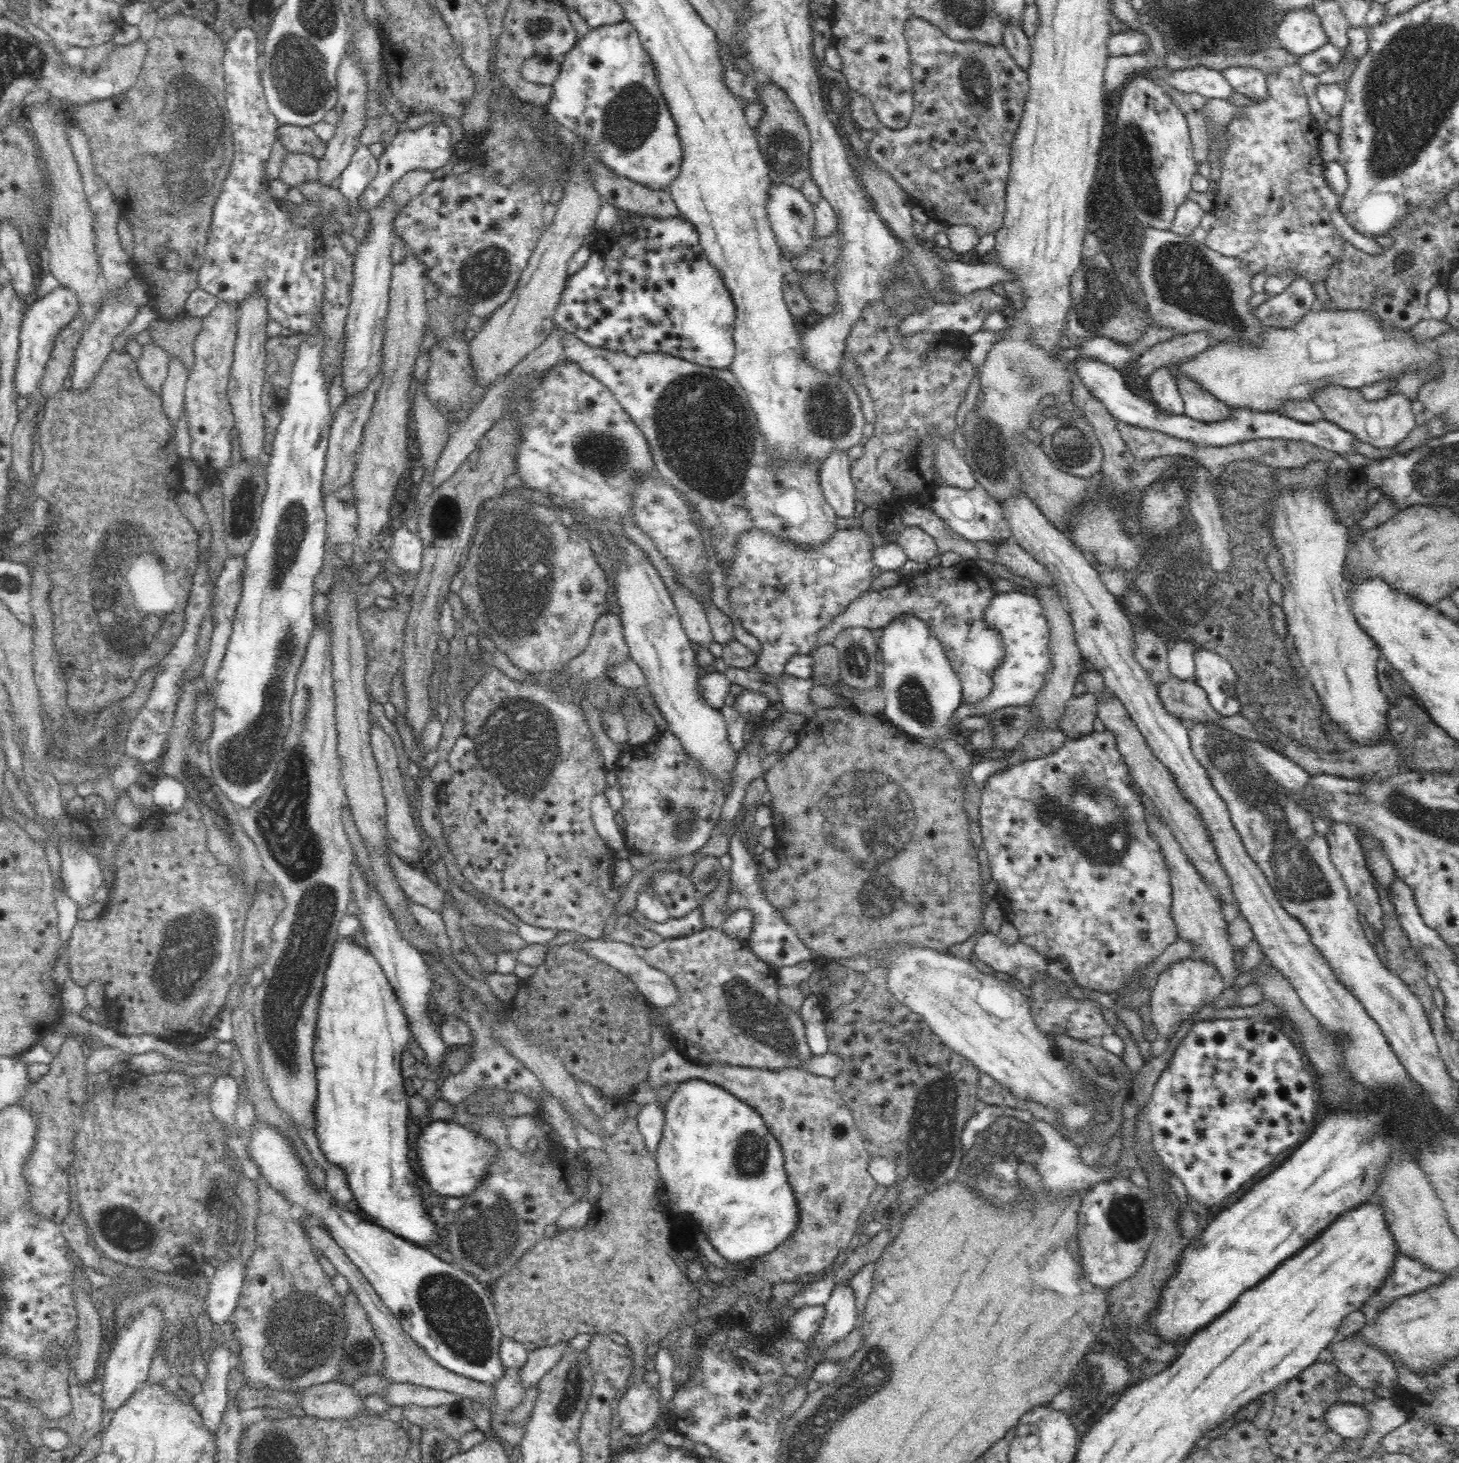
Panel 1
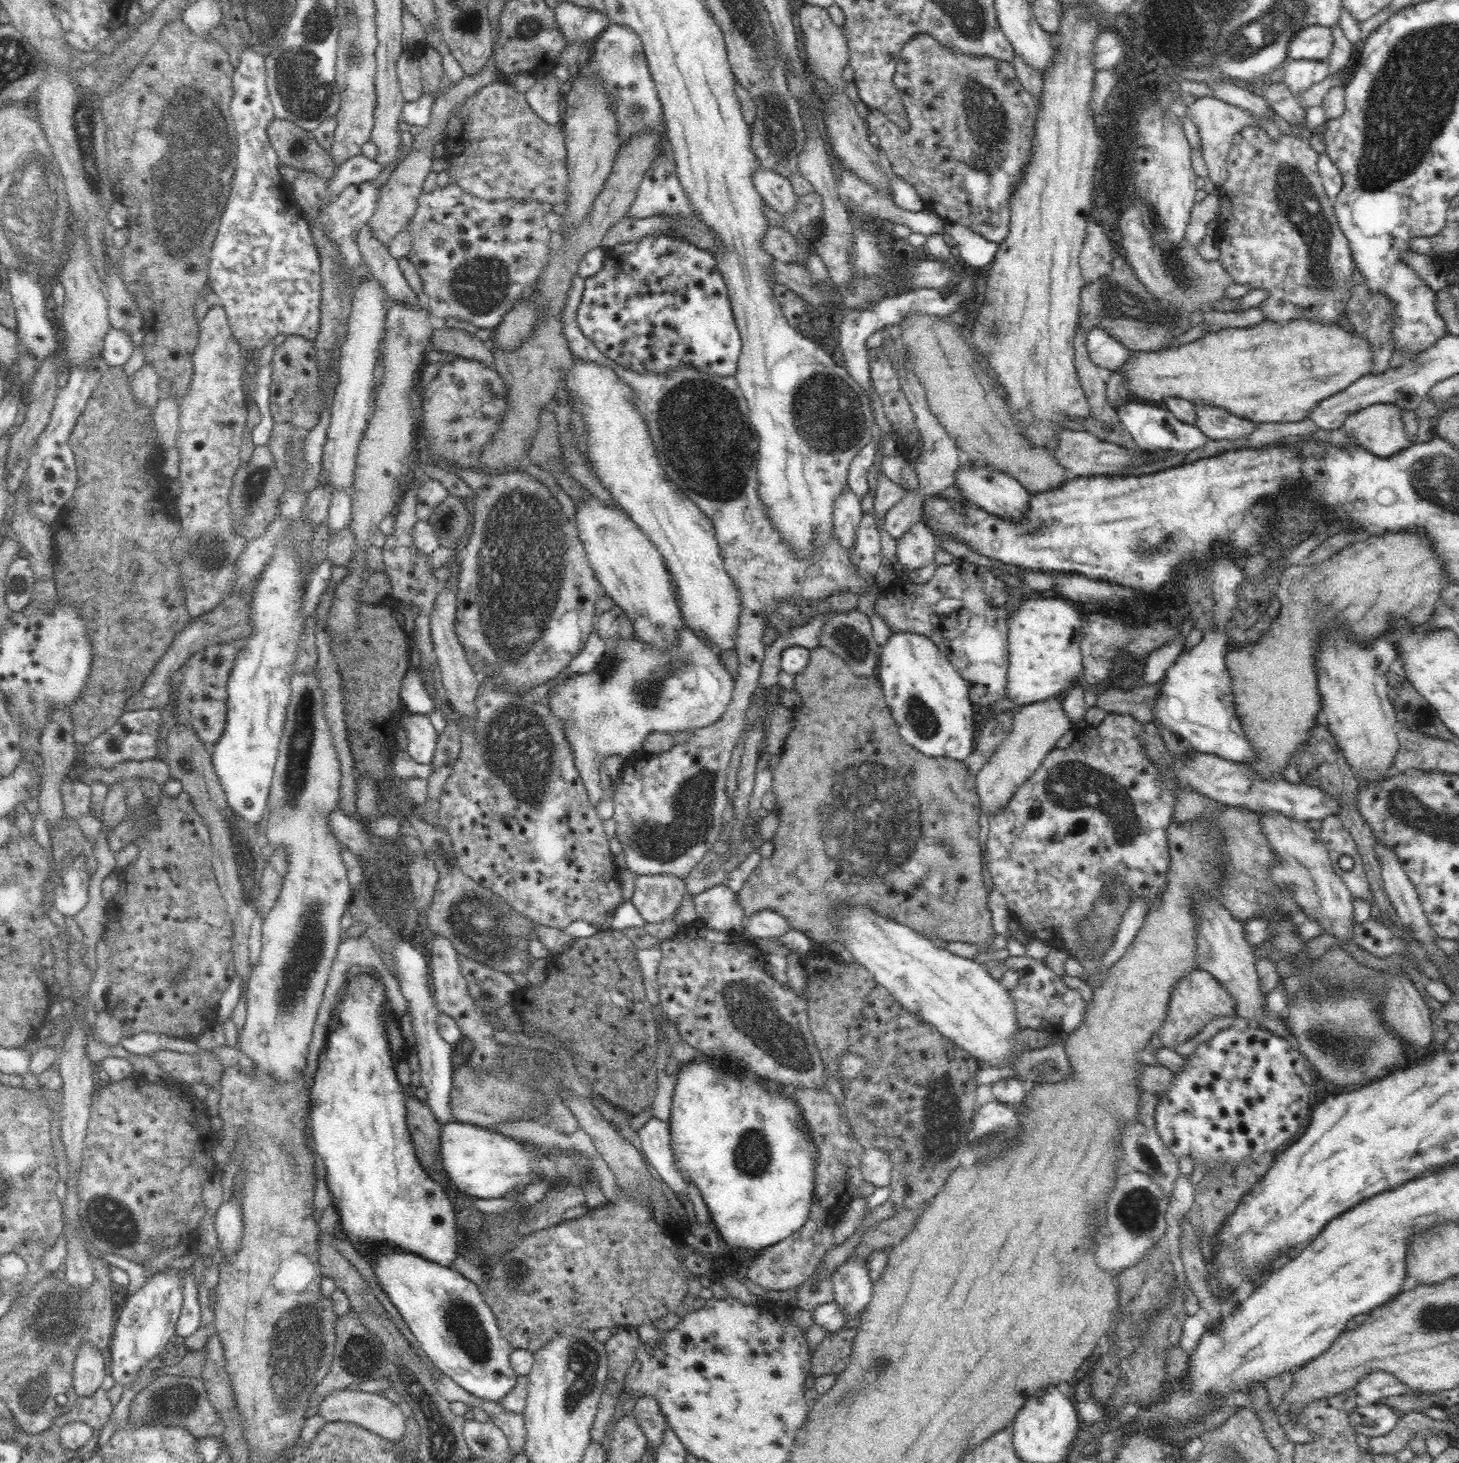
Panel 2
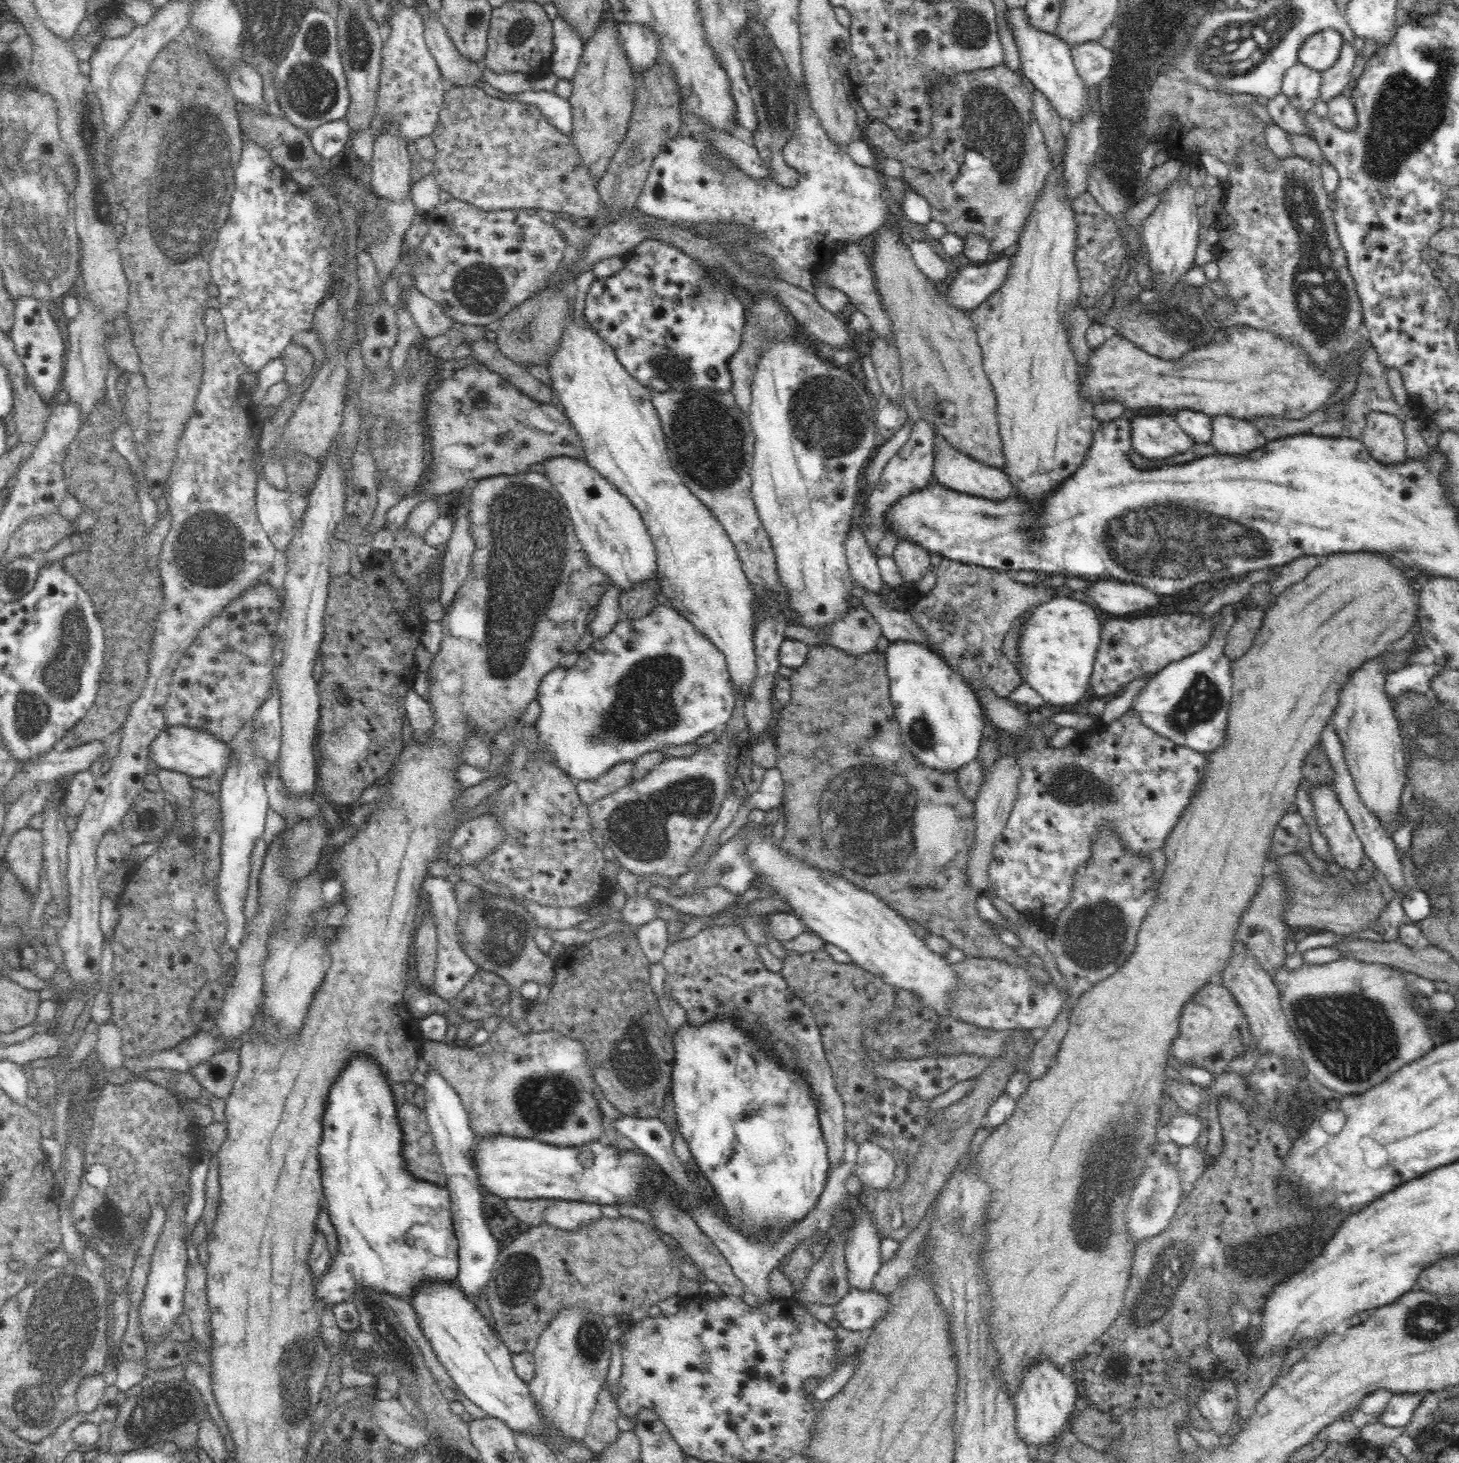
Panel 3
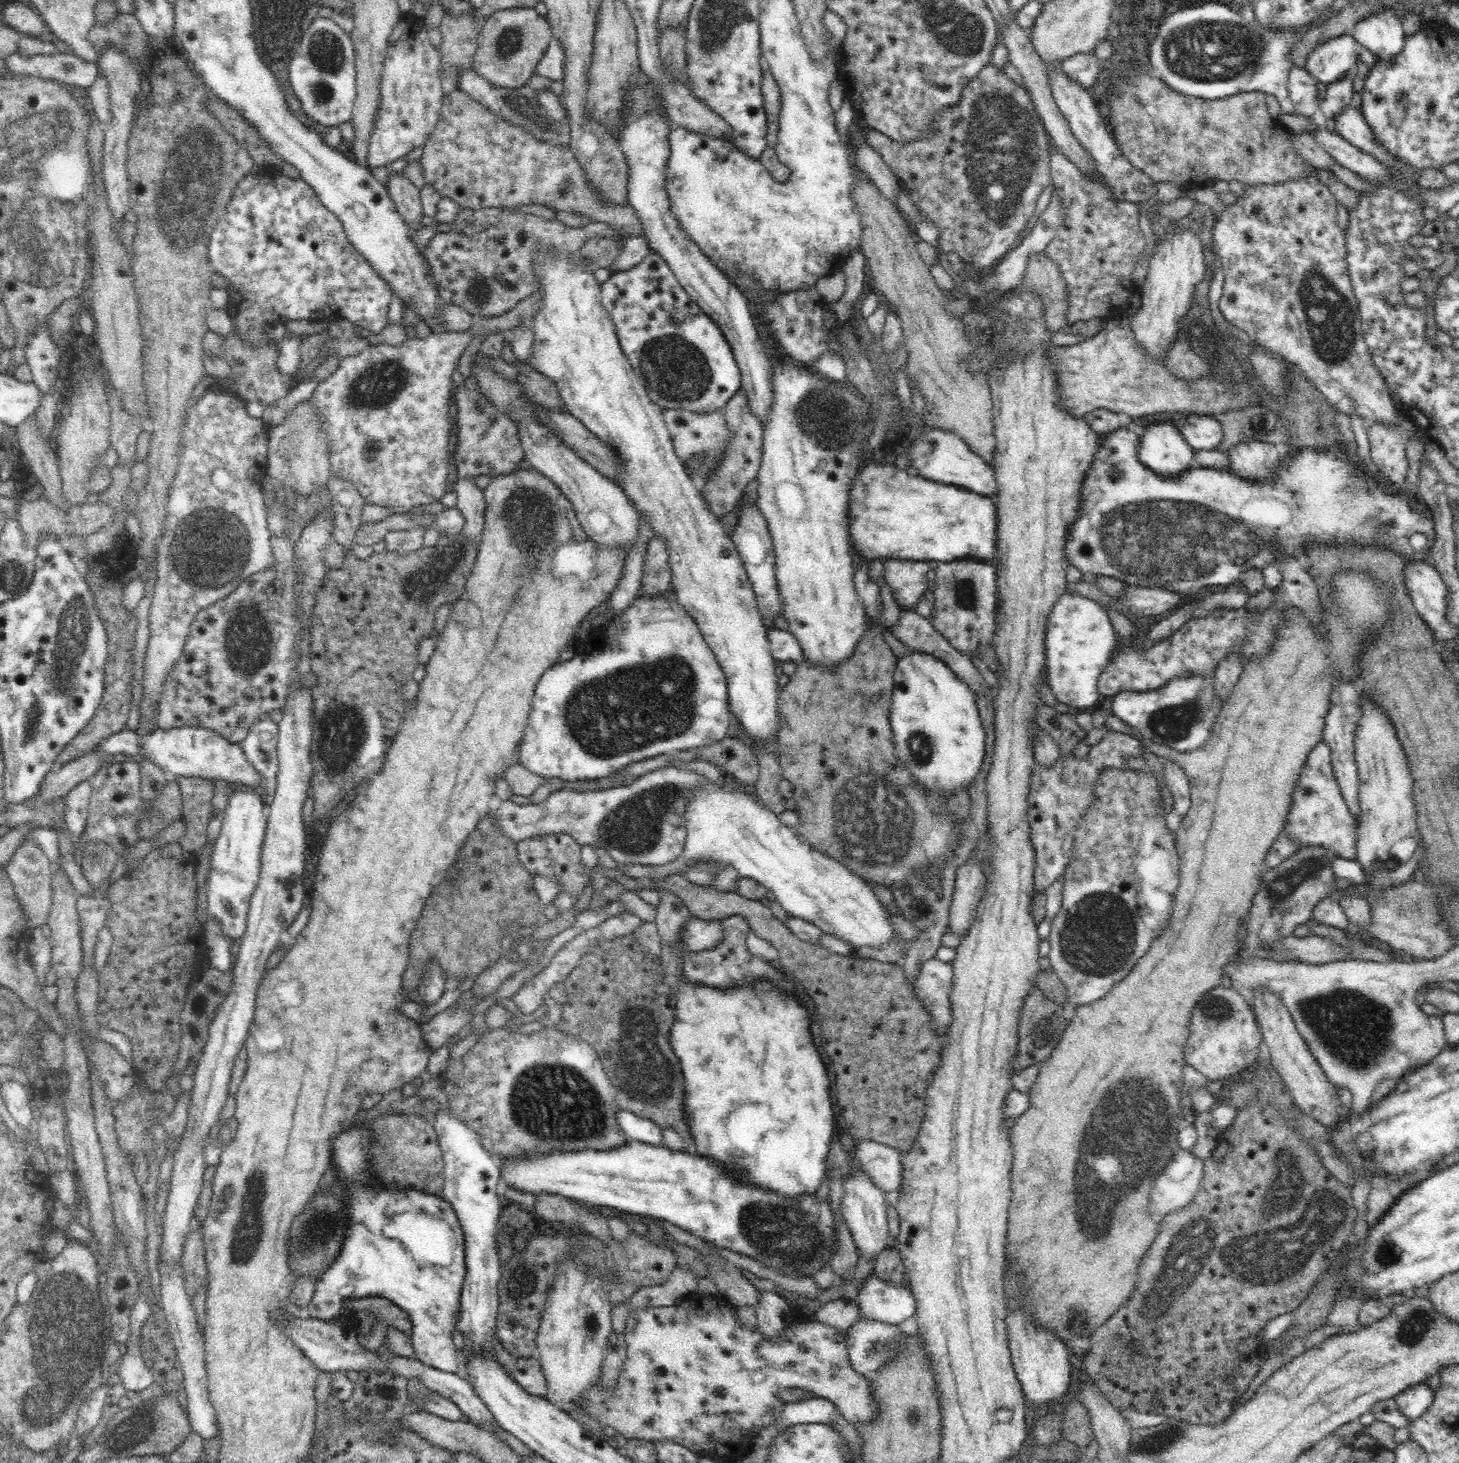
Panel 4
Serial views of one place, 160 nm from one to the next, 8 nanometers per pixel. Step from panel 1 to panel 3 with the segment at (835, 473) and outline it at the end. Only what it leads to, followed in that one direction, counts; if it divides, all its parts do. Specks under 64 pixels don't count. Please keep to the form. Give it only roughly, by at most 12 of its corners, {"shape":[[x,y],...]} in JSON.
{"shape":[[850,526],[845,555],[854,582],[878,593],[883,584],[876,553]]}

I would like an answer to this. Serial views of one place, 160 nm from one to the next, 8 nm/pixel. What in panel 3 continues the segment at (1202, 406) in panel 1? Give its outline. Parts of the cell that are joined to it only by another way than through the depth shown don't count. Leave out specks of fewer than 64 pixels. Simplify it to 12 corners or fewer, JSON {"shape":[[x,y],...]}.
{"shape":[[1211,417],[1209,448],[1241,455],[1263,448],[1262,431],[1248,419]]}

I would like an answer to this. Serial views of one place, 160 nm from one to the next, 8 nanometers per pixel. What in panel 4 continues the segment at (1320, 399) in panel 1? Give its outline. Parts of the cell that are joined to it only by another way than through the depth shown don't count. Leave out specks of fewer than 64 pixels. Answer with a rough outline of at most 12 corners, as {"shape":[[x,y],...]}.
{"shape":[[1414,424],[1367,425],[1373,463],[1393,484],[1405,484],[1407,441]]}

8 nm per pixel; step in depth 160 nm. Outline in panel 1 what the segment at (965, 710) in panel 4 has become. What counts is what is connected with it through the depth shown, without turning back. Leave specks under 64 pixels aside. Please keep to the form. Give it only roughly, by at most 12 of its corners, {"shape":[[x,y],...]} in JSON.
{"shape":[[929,624],[878,640],[884,718],[912,740],[958,734],[961,680]]}

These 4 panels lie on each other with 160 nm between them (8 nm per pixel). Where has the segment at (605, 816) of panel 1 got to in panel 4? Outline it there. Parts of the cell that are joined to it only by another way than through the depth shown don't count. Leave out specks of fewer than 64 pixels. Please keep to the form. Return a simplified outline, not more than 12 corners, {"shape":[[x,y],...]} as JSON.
{"shape":[[668,590],[533,694],[519,763],[600,779],[728,737],[726,675]]}

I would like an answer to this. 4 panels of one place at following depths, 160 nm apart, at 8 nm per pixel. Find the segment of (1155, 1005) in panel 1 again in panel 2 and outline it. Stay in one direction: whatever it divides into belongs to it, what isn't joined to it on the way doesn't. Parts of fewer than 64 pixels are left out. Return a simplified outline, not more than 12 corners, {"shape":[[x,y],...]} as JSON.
{"shape":[[1196,968],[1174,985],[1157,1034],[1175,1048],[1210,1020],[1233,996]]}

